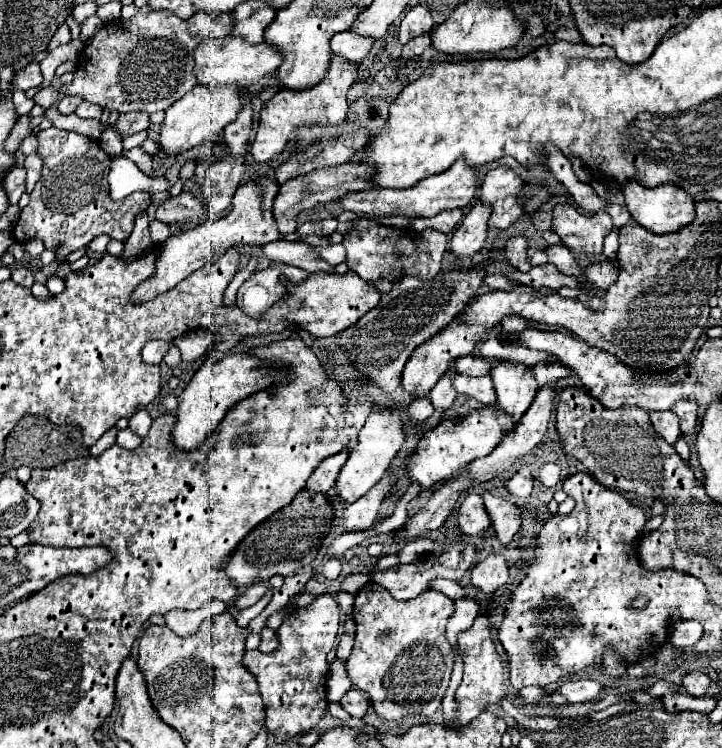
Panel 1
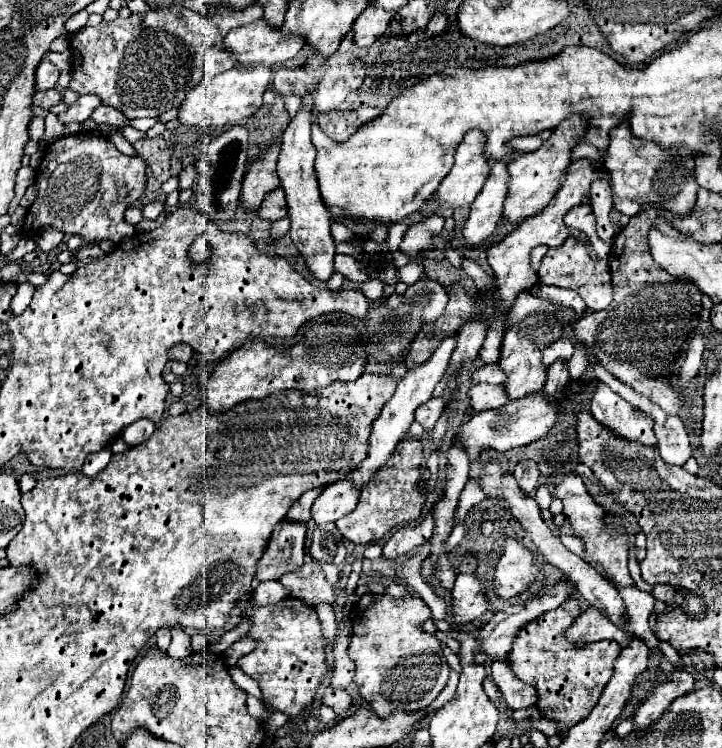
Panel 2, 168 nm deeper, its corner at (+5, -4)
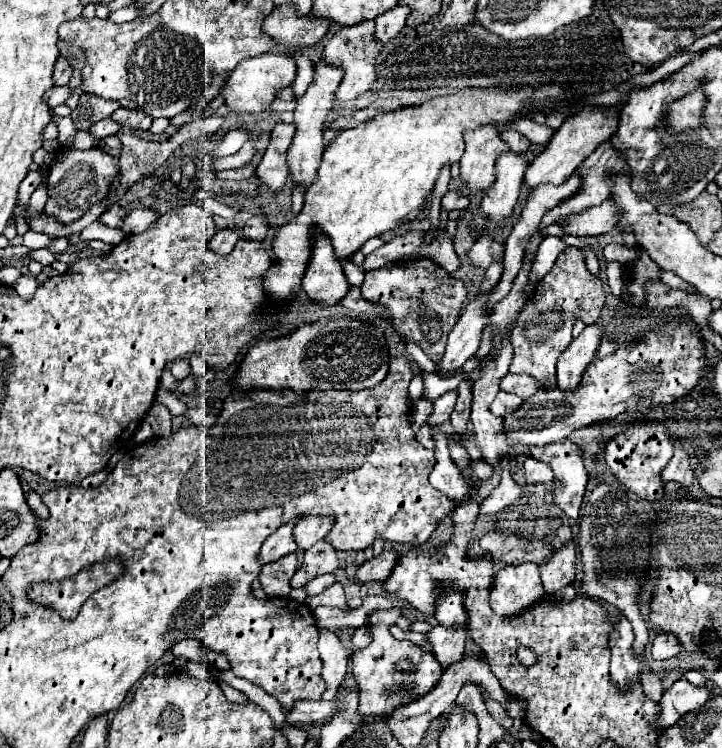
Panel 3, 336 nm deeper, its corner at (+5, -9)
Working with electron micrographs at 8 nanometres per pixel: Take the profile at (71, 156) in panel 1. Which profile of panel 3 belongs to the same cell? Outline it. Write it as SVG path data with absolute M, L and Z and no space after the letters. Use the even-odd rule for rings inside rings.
M102 148L90 150L62 150L56 154L56 160L48 168L48 202L44 206L46 216L58 218L62 224L72 224L84 216L94 204L102 202L112 186L112 180L120 176L118 158L106 154Z

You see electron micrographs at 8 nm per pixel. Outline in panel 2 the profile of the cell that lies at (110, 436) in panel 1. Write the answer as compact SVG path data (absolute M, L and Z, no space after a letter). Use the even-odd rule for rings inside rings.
M104 447L102 451L88 455L88 459L86 459L84 467L82 467L82 473L84 473L84 475L88 475L88 477L94 477L94 475L98 475L98 473L100 473L100 471L102 471L102 469L108 465L110 457L112 457L112 451L110 451L110 447Z

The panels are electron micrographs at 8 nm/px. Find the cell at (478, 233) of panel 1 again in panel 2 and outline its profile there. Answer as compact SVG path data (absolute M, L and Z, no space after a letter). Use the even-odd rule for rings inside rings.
M496 161L492 165L492 171L490 171L482 191L474 199L470 217L464 225L464 239L470 245L482 243L496 229L496 223L502 217L504 201L508 195L508 179L510 179L510 175L508 175L506 163Z

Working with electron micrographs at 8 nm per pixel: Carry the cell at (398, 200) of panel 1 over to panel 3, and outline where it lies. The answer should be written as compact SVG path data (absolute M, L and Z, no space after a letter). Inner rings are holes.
M480 126L466 130L466 150L460 158L460 182L470 194L484 192L494 182L494 164L500 154L508 152L508 144L500 140L500 130Z

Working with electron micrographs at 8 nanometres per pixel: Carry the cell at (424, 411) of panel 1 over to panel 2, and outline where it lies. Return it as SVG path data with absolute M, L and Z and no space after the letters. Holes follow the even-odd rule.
M432 397L430 401L426 401L424 405L420 405L416 409L416 421L424 427L424 429L434 429L434 423L438 421L438 417L442 415L446 403L444 397Z

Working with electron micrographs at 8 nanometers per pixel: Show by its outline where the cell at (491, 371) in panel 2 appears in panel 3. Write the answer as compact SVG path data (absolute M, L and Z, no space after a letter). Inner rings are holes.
M506 374L502 380L500 380L500 388L504 392L510 392L510 394L516 394L520 396L522 400L530 398L538 388L540 384L534 380L534 378L528 378L526 374Z

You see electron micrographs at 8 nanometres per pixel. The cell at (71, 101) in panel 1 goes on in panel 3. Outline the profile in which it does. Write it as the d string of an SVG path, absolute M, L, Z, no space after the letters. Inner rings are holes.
M82 94L78 108L72 110L72 120L78 130L88 130L94 122L108 118L118 108L118 102L104 100L94 94Z

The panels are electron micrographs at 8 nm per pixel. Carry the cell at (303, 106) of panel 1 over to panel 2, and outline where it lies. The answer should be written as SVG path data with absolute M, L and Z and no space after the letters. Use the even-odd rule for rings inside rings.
M352 37L342 39L340 49L336 49L330 57L322 55L310 55L308 61L300 67L282 67L274 73L274 91L278 91L282 97L298 95L298 97L314 97L314 105L318 113L328 113L340 107L340 103L346 99L348 93L356 91L362 81L366 79L366 47L354 45Z

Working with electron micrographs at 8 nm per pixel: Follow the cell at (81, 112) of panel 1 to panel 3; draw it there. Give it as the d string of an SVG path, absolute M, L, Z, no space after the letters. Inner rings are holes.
M118 108L110 120L118 122L124 130L140 130L140 132L146 132L152 124L152 118L146 116L144 112L136 112L136 110L126 110L126 108Z

